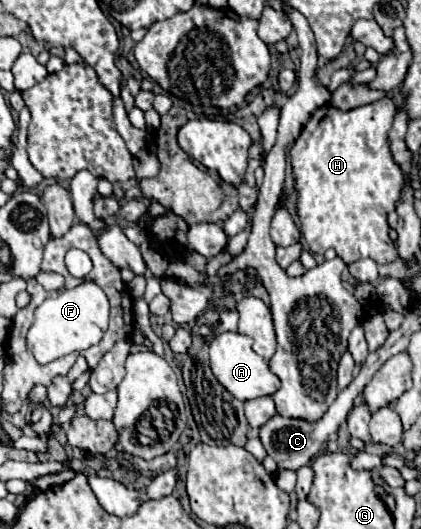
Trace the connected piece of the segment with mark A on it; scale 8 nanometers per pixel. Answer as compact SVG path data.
M221 333L209 345L209 359L211 359L213 375L239 401L273 395L281 387L279 377L269 371L267 361L261 355L257 355L251 345L253 345L253 341L239 333Z

